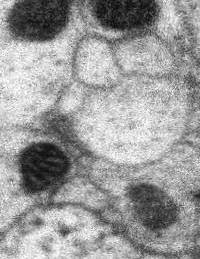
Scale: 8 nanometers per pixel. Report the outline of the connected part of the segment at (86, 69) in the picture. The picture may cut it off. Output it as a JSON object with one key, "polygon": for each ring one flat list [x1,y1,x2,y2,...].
{"polygon":[[85,38,77,46,75,76,87,86,115,86,121,80,121,70,113,56,113,46,101,38]]}

